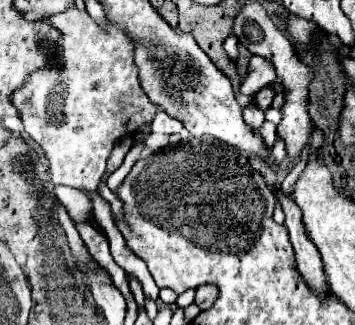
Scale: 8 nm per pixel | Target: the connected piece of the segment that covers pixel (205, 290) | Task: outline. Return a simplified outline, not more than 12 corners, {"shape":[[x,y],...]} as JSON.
{"shape":[[214,285],[196,289],[194,303],[200,309],[210,309],[218,297]]}

